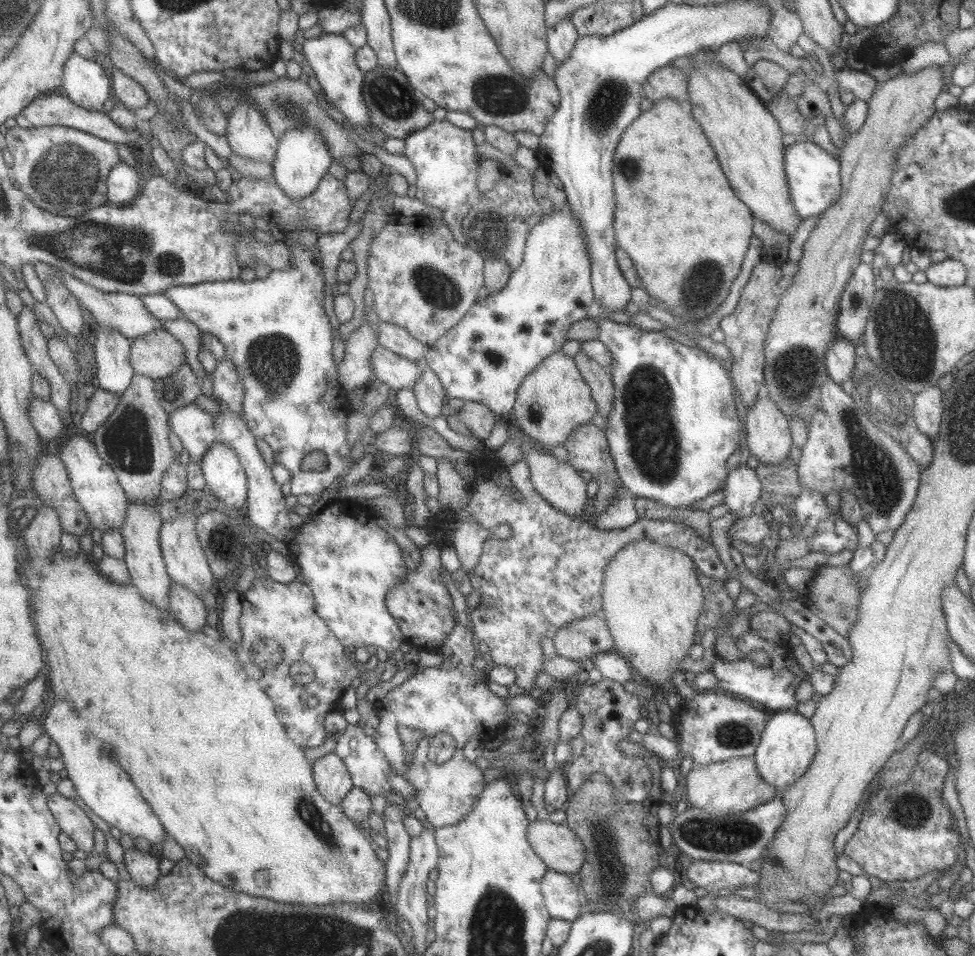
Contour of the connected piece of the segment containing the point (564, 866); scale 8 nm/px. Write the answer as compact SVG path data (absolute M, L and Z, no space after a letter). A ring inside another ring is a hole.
M535 819L527 826L526 840L549 870L575 874L585 862L581 842L567 826Z

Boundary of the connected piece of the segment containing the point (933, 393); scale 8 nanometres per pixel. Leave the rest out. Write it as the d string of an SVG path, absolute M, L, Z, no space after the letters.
M929 387L914 395L912 417L916 427L930 438L935 438L939 432L942 417L942 392L935 387Z

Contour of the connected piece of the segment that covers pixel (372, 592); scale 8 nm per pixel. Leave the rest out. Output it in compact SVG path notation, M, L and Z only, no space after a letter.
M354 499L328 502L318 512L309 517L309 522L301 525L290 537L286 546L291 560L297 563L305 583L314 596L315 615L327 625L334 637L348 648L374 646L390 654L398 649L399 643L405 642L399 627L387 613L382 598L387 591L402 581L407 568L401 559L398 545L386 531L377 527L376 515L364 509Z

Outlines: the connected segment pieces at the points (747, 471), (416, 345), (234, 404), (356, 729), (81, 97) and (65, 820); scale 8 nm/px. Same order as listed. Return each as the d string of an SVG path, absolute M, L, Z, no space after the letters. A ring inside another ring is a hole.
M746 464L728 472L722 491L722 508L735 518L745 518L753 512L753 505L760 498L761 483L753 469Z
M379 322L376 332L377 342L381 348L406 360L417 362L428 350L425 344L412 338L407 331L395 324Z
M226 359L217 362L215 370L210 374L213 380L213 396L221 403L227 405L228 410L233 414L238 414L243 418L241 401L243 401L243 388L239 382L239 375L235 371L234 365Z
M348 724L337 735L333 749L346 766L353 787L363 789L368 795L386 797L393 792L387 776L392 772L384 754L377 748L373 736L362 731L361 724Z
M75 52L66 62L61 88L75 104L91 112L103 112L105 102L113 94L114 82L99 62Z
M56 792L47 796L50 810L59 827L79 846L80 851L90 854L95 849L95 825L85 810L72 800Z

